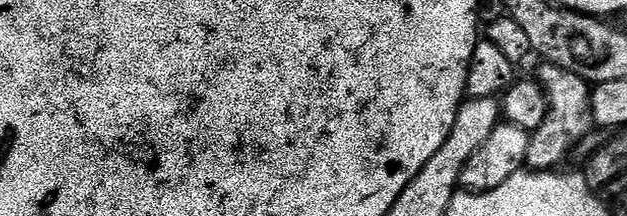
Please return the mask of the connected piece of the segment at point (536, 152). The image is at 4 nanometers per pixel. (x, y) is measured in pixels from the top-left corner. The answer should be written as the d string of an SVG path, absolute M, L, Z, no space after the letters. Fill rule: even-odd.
M542 63L535 74L535 80L545 94L545 117L543 122L529 137L526 165L535 172L547 172L560 169L561 163L580 145L583 136L590 135L594 127L593 116L589 112L590 85L583 78L571 74L554 64ZM557 92L561 92L561 104L565 108L577 108L577 132L573 132L573 120L569 116L561 117L557 113Z

